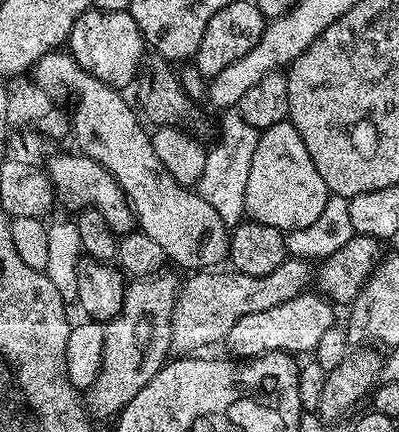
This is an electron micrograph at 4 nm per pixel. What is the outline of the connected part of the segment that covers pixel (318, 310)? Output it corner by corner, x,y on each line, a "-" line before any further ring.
302,292
283,304
275,304
275,308
267,308
267,312
251,312
251,316
243,316
243,320
238,320
231,327
231,332
227,332
224,349
229,349
228,353
237,360
257,358
271,352
308,355
319,344
323,332
335,325
333,310
334,303
328,298
316,292

